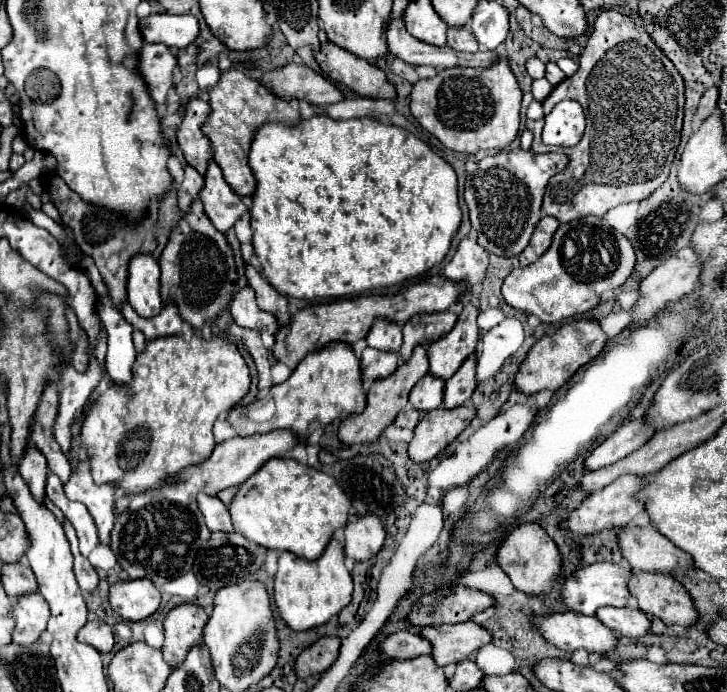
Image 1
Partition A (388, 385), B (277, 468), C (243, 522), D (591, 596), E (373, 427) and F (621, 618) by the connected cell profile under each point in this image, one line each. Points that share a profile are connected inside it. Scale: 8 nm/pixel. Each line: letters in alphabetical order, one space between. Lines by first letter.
A E
B C
D
F

